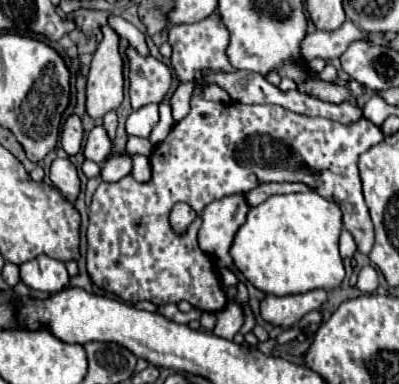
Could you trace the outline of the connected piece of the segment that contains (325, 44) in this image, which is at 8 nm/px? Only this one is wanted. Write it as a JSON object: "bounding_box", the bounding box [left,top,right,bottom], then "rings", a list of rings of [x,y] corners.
{"bounding_box":[301,20,363,62],"rings":[[[345,20],[345,24],[337,32],[311,32],[301,42],[301,60],[309,62],[313,58],[339,58],[347,50],[347,46],[359,38],[363,38],[363,32],[355,28],[351,20]]]}

